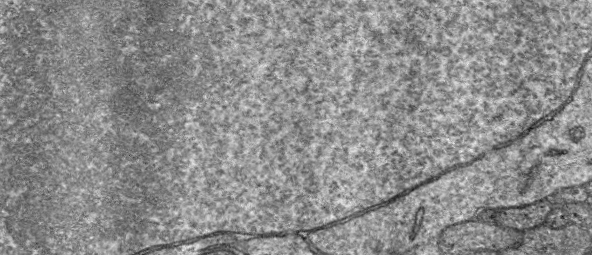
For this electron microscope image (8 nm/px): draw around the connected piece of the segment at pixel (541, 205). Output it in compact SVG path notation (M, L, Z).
M543 199L533 204L506 208L498 211L498 223L519 231L545 224L548 214L554 208L552 199Z

